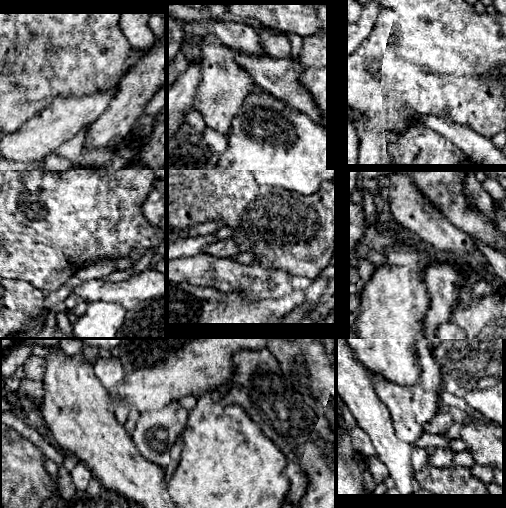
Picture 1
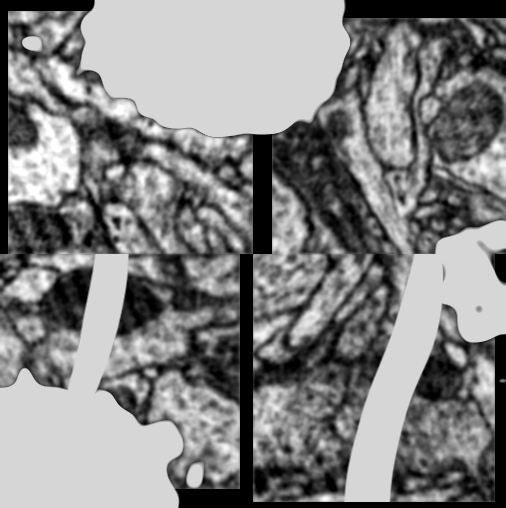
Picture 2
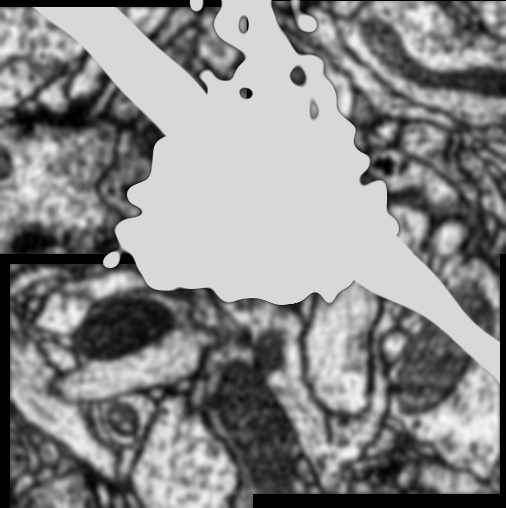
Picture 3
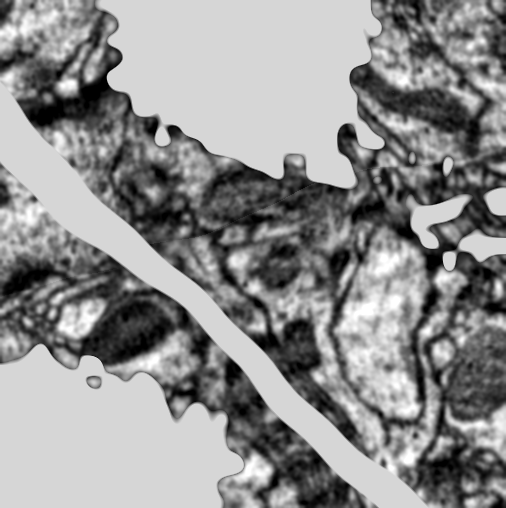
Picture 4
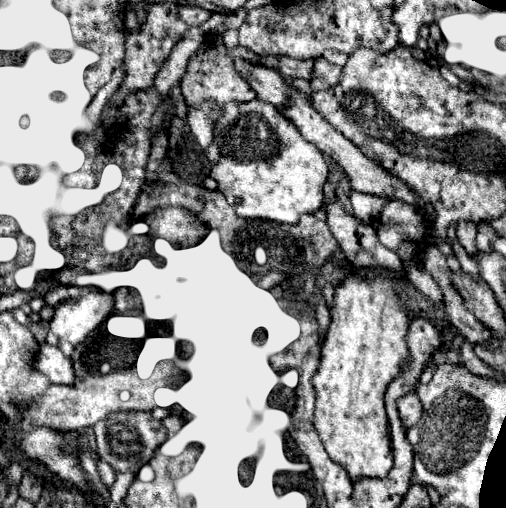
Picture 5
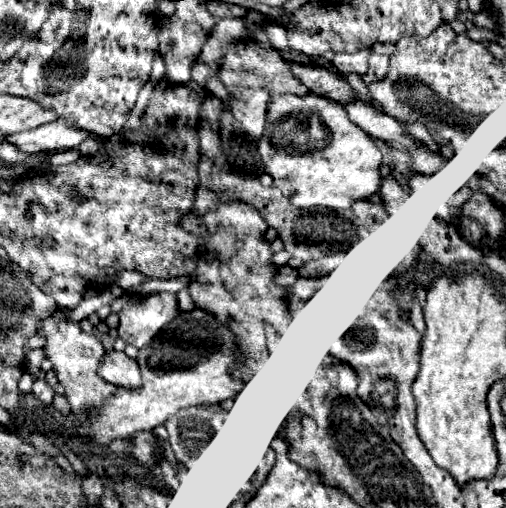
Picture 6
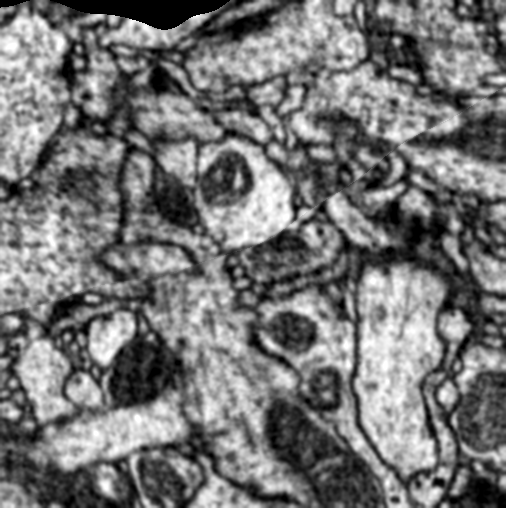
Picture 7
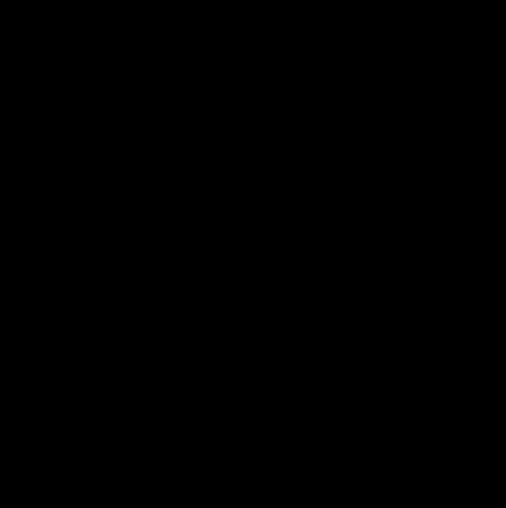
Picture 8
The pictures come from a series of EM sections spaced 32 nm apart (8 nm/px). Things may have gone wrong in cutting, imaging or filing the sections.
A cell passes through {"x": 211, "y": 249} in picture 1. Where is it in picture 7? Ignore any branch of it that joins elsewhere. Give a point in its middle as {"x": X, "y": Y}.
{"x": 248, "y": 300}

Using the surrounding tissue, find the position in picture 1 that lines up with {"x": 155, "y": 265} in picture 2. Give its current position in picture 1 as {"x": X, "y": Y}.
{"x": 193, "y": 267}

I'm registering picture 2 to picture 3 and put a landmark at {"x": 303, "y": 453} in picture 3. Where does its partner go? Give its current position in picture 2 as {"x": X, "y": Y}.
{"x": 372, "y": 212}

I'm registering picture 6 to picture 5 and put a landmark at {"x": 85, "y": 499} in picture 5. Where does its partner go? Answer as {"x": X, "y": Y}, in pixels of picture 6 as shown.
{"x": 165, "y": 499}

